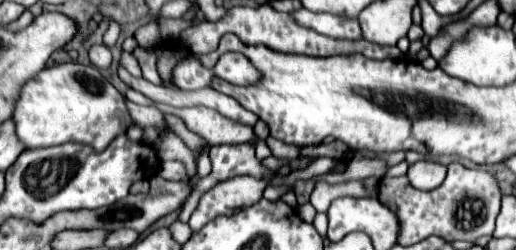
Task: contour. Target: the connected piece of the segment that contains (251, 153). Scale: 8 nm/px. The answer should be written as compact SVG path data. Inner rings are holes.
M252 142L236 146L214 146L210 148L210 160L212 160L212 171L206 178L200 178L196 182L192 194L180 210L178 220L181 222L189 221L202 195L214 187L214 184L242 174L250 174L256 178L274 174L272 170L264 168L258 162Z

